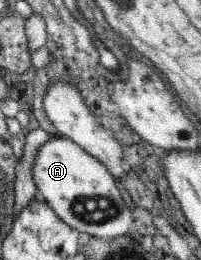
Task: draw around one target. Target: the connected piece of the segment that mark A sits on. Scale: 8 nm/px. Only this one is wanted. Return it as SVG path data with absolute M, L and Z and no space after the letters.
M51 135L37 151L33 180L39 197L53 212L83 237L116 238L133 229L131 209L125 203L113 175L99 159L67 137Z

